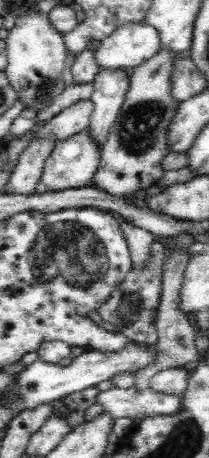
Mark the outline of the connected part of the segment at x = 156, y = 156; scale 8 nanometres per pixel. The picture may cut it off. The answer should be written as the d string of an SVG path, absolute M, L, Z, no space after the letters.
M160 48L155 56L133 68L123 104L101 149L99 168L91 180L104 192L119 197L143 195L165 174L162 158L170 154L167 135L179 104L170 95L170 74L174 71L175 59L179 59L176 56L177 52Z

